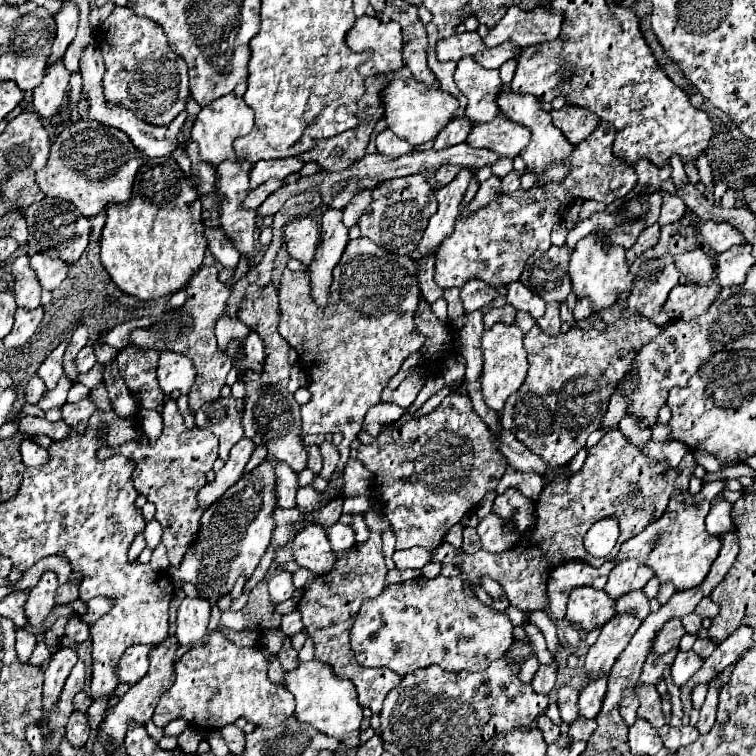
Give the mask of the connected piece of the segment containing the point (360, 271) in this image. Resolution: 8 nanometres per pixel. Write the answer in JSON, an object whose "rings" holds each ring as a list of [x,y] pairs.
{"rings":[[[358,238],[350,240],[342,260],[334,268],[334,282],[330,292],[330,304],[322,310],[314,304],[310,296],[310,274],[308,272],[290,272],[284,270],[280,286],[280,334],[286,342],[298,352],[300,368],[310,378],[310,394],[312,400],[302,406],[302,430],[304,434],[344,434],[340,450],[340,462],[346,464],[350,456],[350,444],[356,434],[362,430],[362,422],[366,412],[380,402],[380,394],[390,382],[390,378],[400,370],[402,362],[412,354],[418,352],[426,338],[416,332],[414,314],[418,300],[422,298],[420,284],[418,284],[418,270],[410,256],[390,254],[378,248],[372,240]]]}

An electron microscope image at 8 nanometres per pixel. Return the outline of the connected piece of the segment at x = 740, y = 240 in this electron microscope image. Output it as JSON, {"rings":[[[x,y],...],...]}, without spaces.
{"rings":[[[688,210],[686,216],[680,220],[682,224],[690,224],[694,228],[698,228],[700,240],[706,242],[714,252],[724,252],[728,248],[732,248],[734,244],[746,244],[746,238],[728,222],[698,222],[698,218]]]}

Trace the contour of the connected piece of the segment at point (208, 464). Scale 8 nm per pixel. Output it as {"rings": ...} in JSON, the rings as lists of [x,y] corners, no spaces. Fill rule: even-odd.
{"rings":[[[168,400],[164,404],[164,430],[156,444],[142,446],[138,442],[126,442],[120,446],[120,456],[134,458],[134,486],[140,494],[148,498],[148,502],[156,504],[156,520],[162,524],[162,544],[168,550],[170,566],[178,566],[184,554],[196,542],[200,532],[200,518],[204,514],[204,506],[196,500],[198,490],[206,484],[206,474],[212,470],[214,460],[218,458],[218,438],[210,430],[200,430],[198,426],[186,428],[184,418],[178,412],[176,400]]]}

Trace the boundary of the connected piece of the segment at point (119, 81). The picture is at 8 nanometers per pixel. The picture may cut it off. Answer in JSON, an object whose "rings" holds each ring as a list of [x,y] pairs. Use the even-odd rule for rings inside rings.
{"rings":[[[120,8],[98,26],[98,44],[106,62],[106,74],[102,78],[104,98],[112,106],[132,110],[140,120],[156,126],[168,126],[188,100],[188,68],[178,54],[168,46],[162,26],[150,18],[134,14],[130,8]]]}

